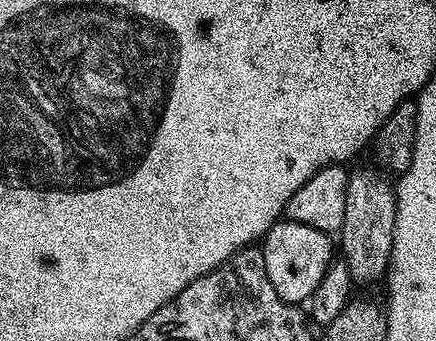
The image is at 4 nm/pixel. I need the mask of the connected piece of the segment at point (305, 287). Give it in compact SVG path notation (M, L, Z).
M289 221L273 223L266 232L260 246L264 253L268 281L272 281L272 289L280 293L285 303L305 304L316 285L320 285L320 277L324 277L336 255L335 244L333 247L330 239L331 236L325 231Z

